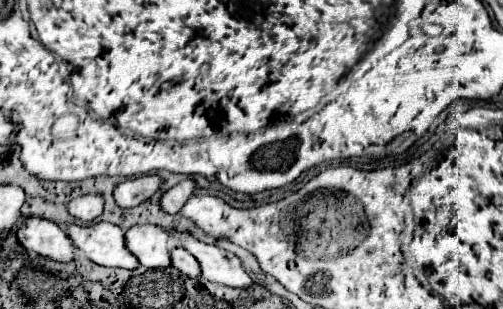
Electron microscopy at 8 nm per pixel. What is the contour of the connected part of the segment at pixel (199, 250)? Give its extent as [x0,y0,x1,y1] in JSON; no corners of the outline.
[171,234,253,288]

